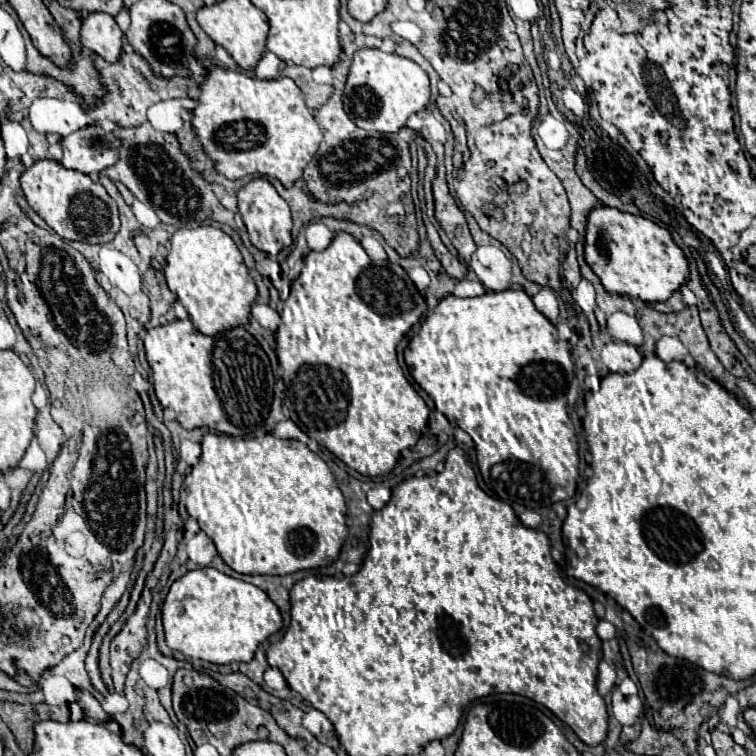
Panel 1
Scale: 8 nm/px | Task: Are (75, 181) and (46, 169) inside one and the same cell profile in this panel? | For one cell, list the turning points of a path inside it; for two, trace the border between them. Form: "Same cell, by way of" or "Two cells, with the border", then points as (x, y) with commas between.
Same cell, by way of (65, 186), (49, 180)

